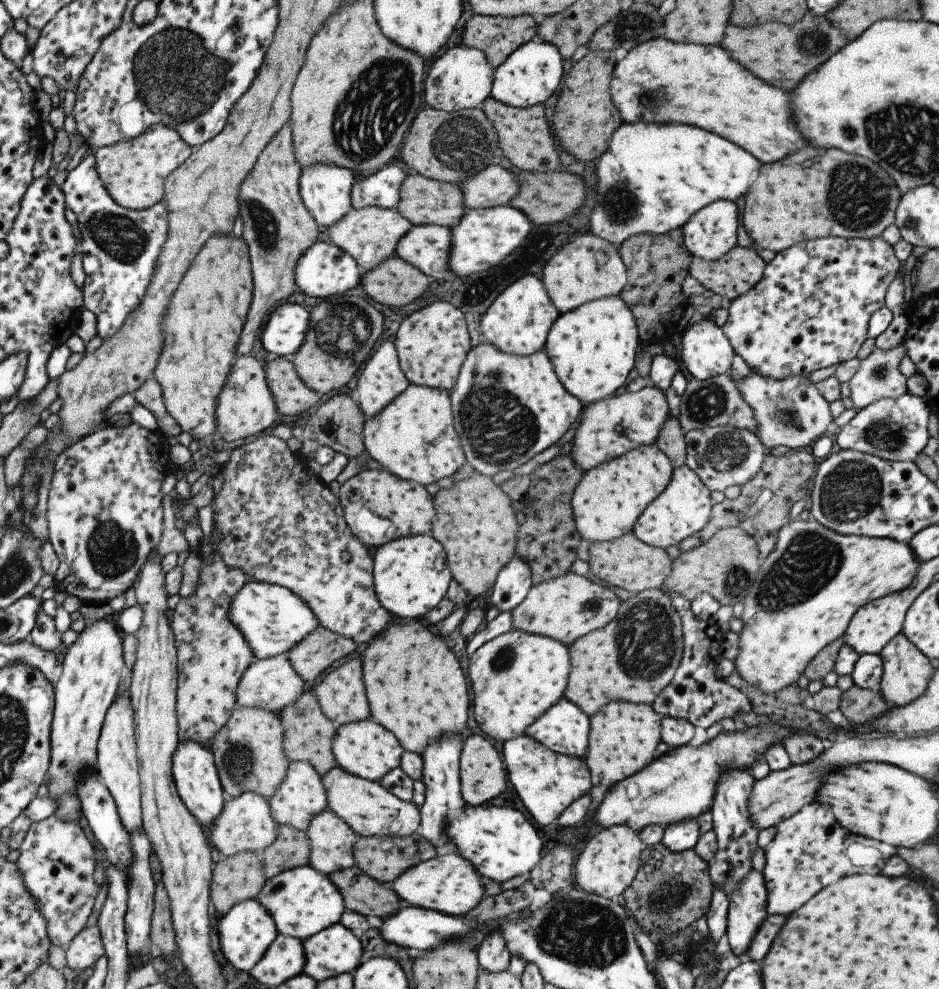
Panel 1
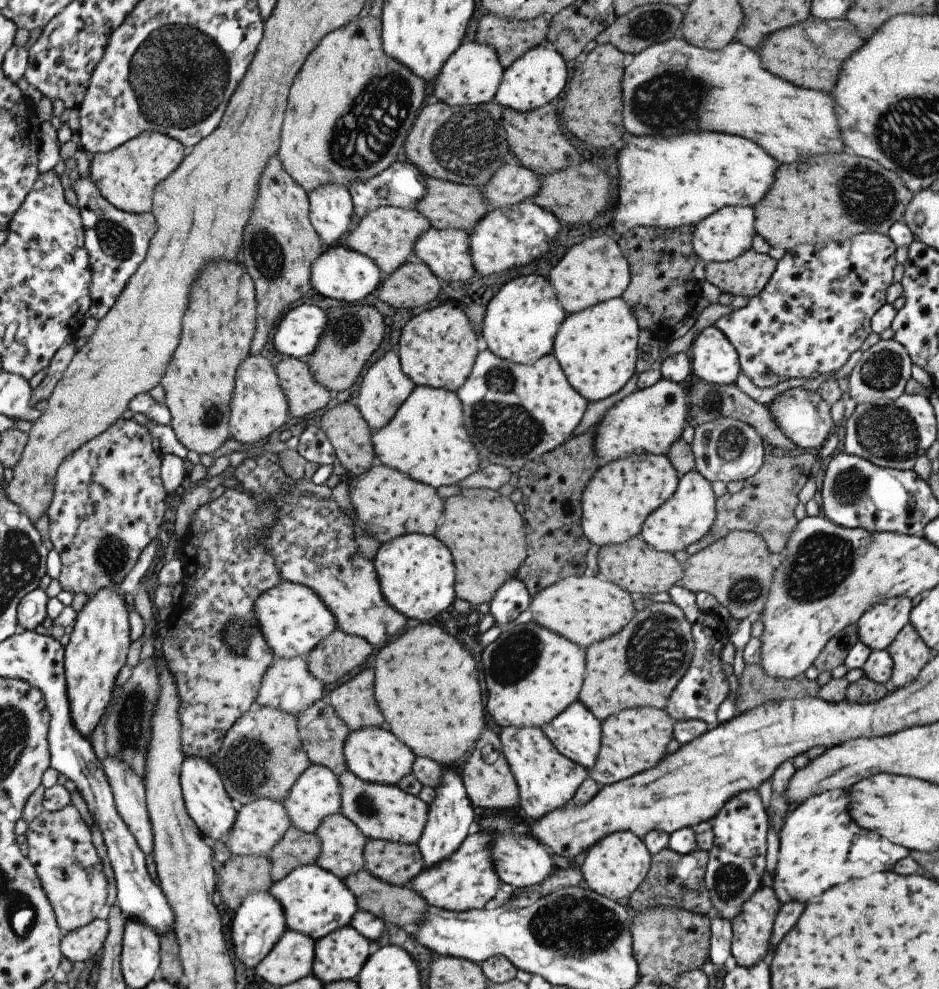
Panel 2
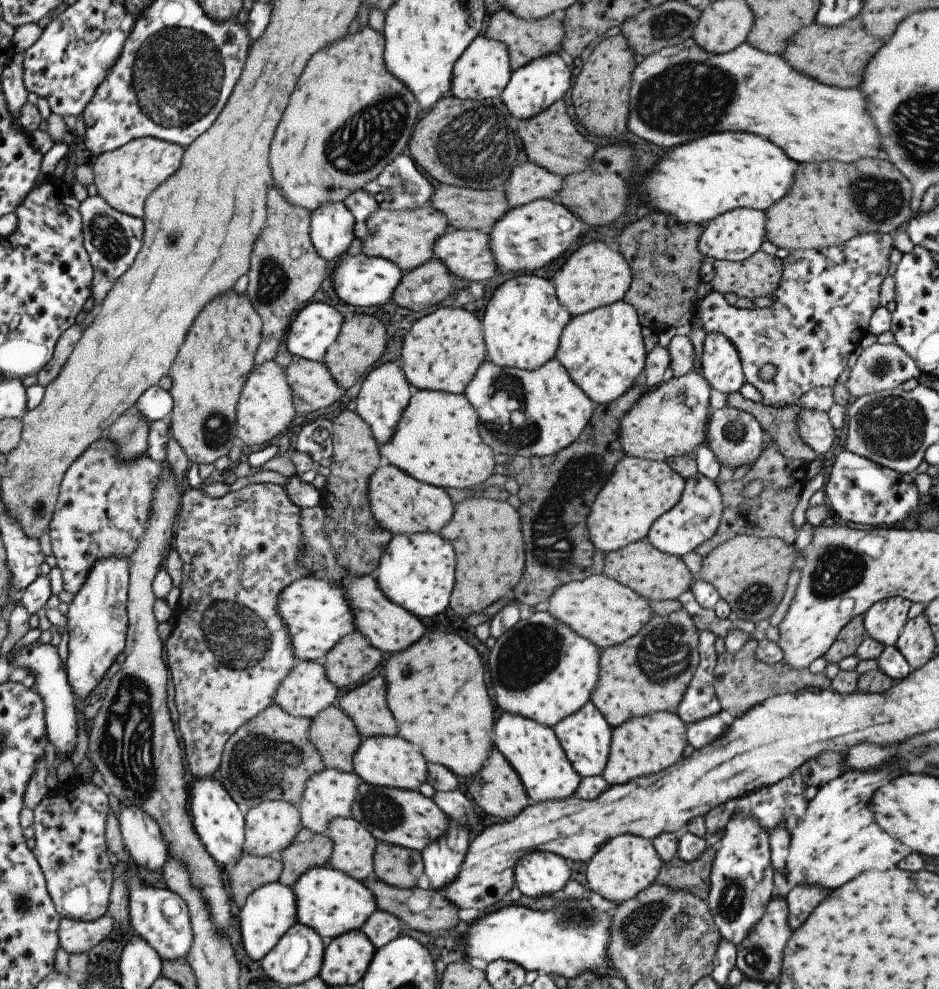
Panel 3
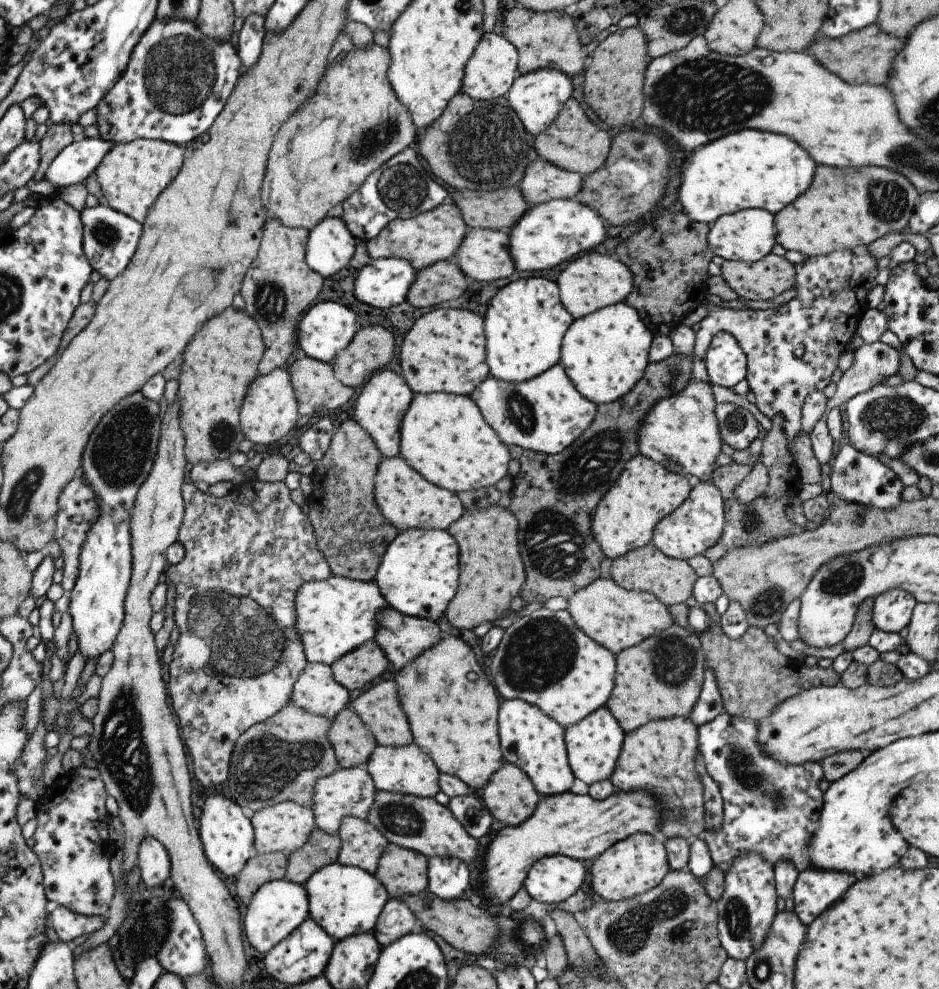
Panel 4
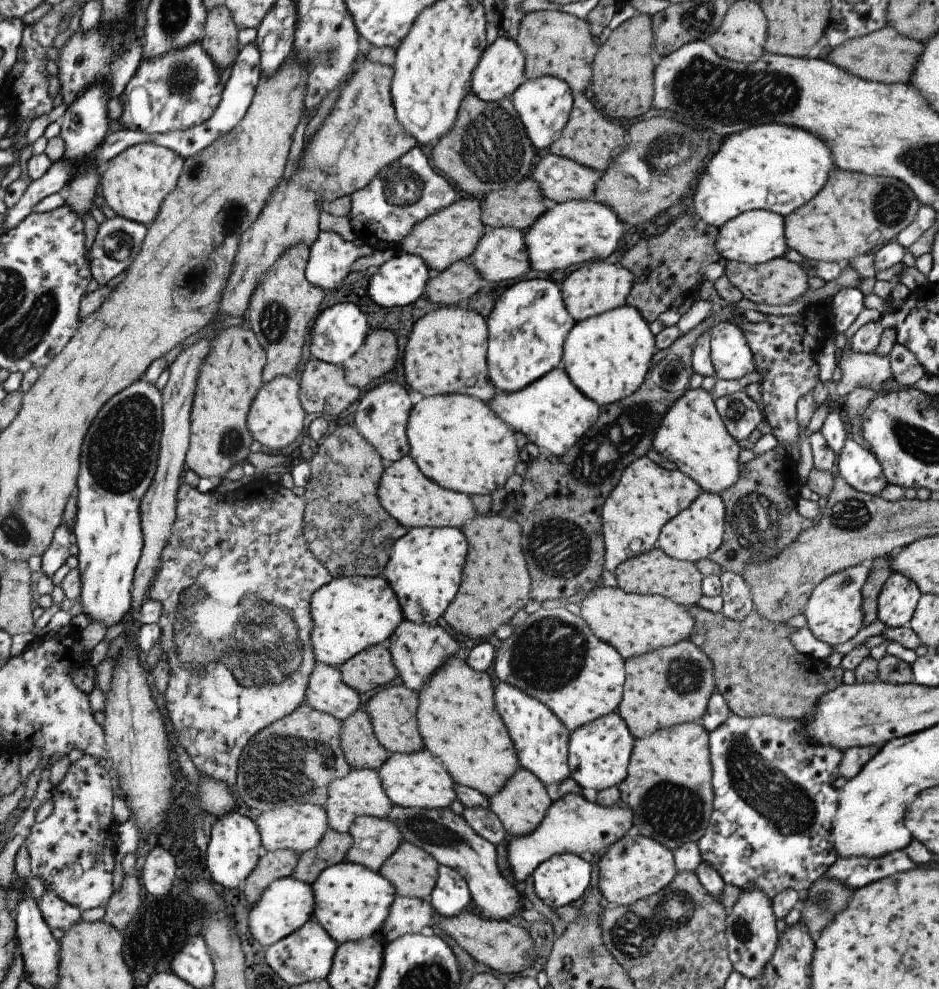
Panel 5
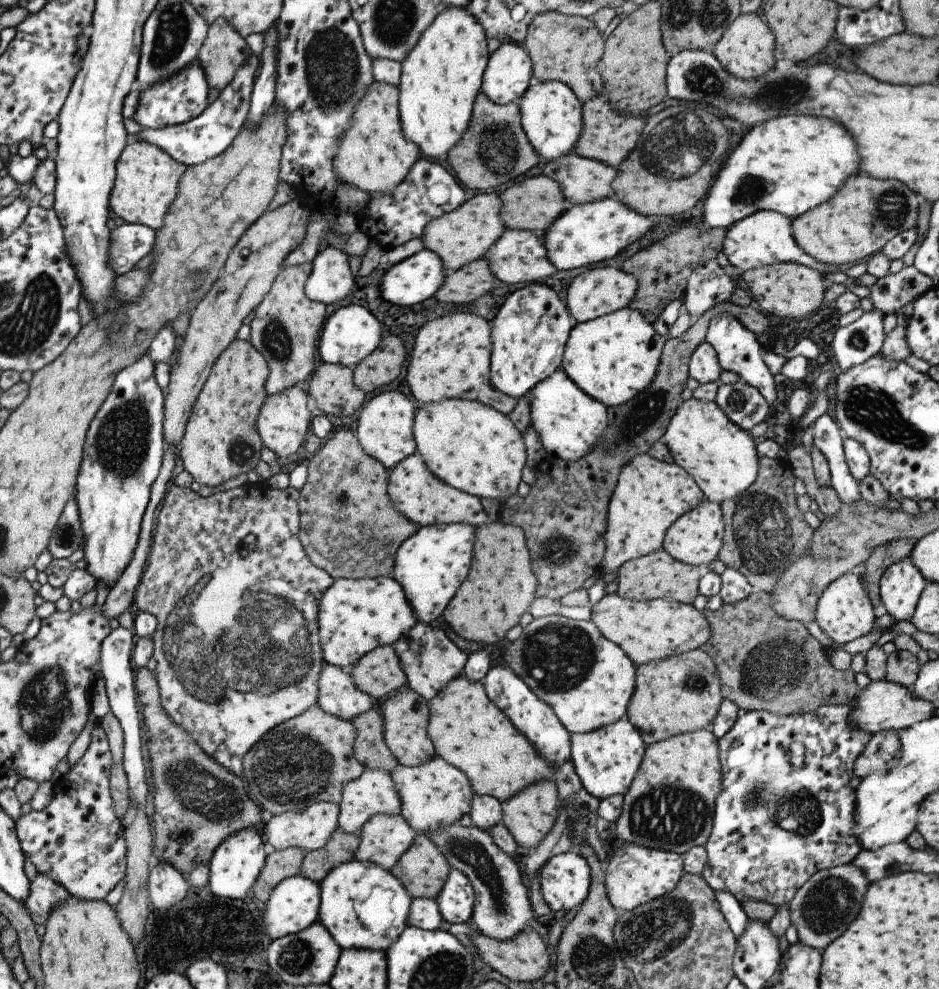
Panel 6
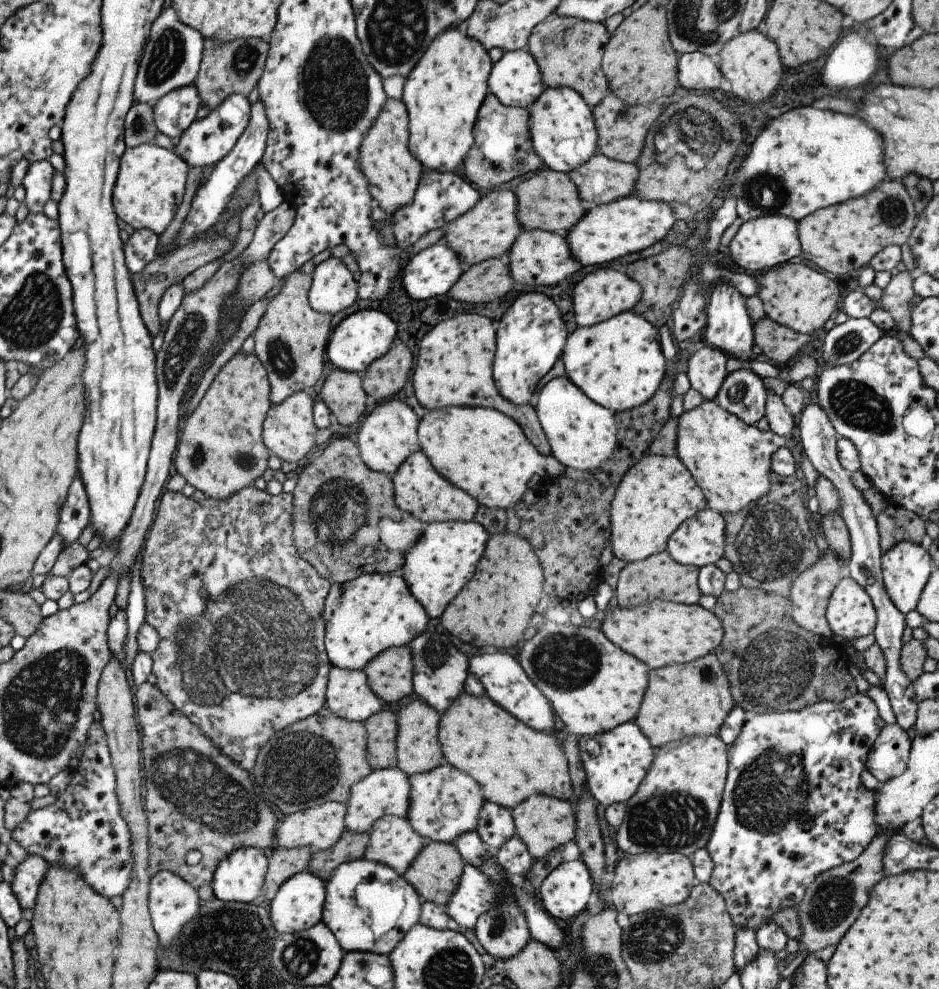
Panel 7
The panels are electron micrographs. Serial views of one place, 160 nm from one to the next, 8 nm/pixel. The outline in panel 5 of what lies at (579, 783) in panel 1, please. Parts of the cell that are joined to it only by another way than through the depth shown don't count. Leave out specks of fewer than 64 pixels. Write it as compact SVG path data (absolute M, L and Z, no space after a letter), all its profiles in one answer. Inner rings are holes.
M498 682L496 685L493 692L495 708L513 743L517 762L536 776L544 787L563 782L570 776L567 760L569 732L565 725L535 698L509 684Z

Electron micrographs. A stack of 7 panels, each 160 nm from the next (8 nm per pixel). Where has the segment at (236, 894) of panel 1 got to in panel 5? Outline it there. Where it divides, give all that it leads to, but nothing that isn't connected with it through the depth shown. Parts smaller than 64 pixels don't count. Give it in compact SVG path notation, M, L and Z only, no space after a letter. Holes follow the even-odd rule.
M291 850L267 851L260 856L254 869L242 880L243 898L253 904L265 887L274 880L289 877L297 860L297 854Z

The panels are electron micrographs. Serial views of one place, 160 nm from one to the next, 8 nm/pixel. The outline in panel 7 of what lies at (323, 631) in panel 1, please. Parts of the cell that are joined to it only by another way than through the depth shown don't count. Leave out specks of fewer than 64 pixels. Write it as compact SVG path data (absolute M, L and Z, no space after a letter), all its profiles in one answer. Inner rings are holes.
M406 645L378 652L361 671L382 702L401 700L412 691L412 658Z

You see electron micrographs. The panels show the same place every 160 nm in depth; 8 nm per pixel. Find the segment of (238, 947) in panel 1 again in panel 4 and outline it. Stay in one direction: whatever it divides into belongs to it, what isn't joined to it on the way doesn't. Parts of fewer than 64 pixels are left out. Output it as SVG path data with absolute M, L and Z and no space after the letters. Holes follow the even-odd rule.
M285 879L263 883L249 899L249 904L241 907L243 917L243 934L247 942L257 952L265 955L280 940L293 932L308 917L308 902L304 885Z

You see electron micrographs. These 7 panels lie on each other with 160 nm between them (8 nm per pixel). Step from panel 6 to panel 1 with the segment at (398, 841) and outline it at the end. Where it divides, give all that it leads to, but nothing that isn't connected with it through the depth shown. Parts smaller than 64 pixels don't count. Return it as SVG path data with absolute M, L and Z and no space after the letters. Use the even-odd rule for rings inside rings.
M325 809L317 813L306 826L308 838L308 865L328 875L355 864L352 849L357 834L337 815Z

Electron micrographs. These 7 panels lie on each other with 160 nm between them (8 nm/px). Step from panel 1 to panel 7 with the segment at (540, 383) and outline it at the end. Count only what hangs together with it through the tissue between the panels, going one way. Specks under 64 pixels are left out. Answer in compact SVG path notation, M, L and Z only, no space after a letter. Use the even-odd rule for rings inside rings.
M565 375L551 378L535 395L533 401L534 411L547 439L550 454L563 466L591 472L614 451L614 413L589 400Z

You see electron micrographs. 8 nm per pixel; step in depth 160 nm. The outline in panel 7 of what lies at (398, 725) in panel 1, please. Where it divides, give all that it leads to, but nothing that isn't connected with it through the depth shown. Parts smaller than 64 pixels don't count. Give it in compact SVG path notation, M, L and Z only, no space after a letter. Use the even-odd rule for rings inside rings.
M459 693L440 714L436 740L443 762L468 774L477 782L485 801L511 810L532 794L570 800L569 768L557 739L546 732L526 727L484 694L473 696Z

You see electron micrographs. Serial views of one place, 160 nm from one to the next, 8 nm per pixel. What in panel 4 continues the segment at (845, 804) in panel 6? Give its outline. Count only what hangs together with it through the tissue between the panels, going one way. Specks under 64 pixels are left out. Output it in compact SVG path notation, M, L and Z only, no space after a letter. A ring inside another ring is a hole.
M727 714L715 715L709 722L697 727L697 750L703 756L703 764L709 778L718 786L722 798L723 820L717 832L705 831L702 838L707 845L712 864L723 872L732 863L733 857L744 852L758 852L771 866L777 860L790 860L796 871L811 868L808 864L806 844L817 824L822 794L819 782L822 770L818 762L784 765L772 761L759 750L756 743L756 724Z

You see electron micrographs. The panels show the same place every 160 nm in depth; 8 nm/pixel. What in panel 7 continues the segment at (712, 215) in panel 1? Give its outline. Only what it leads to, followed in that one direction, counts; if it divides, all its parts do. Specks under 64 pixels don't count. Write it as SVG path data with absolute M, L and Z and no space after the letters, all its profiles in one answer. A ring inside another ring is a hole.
M771 213L746 220L738 227L724 250L729 251L733 264L737 264L741 270L750 274L763 272L802 254L796 226L797 222L793 219Z

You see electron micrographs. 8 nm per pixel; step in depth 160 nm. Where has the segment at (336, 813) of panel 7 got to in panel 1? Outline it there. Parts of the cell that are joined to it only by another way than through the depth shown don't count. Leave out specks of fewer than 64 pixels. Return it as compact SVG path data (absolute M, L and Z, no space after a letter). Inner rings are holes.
M245 791L223 803L221 812L209 826L208 844L221 854L229 856L238 852L260 853L275 840L277 822L273 820L266 798Z

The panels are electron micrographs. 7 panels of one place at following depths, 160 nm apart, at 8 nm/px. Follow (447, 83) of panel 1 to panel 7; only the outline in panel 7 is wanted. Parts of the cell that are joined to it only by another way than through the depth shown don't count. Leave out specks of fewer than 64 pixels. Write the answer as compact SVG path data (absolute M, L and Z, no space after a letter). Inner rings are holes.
M515 50L503 52L492 64L487 86L502 105L528 110L543 83L535 59L528 52Z

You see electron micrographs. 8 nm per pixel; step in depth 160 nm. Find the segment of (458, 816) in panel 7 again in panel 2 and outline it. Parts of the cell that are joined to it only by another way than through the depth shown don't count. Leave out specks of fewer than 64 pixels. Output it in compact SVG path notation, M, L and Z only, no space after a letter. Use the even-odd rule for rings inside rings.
M363 727L349 731L343 743L342 755L346 770L365 782L373 782L384 785L396 785L401 777L411 773L411 765L414 754L393 736L387 728Z

